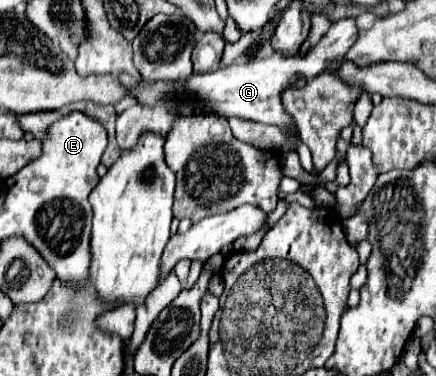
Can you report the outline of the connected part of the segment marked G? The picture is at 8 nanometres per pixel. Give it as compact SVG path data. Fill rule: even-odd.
M342 19L338 23L332 23L328 33L306 55L288 55L286 57L286 55L274 53L274 51L268 53L268 49L266 49L266 53L262 53L262 57L258 57L254 61L238 59L234 65L230 65L226 69L218 69L214 73L206 73L206 75L192 75L186 81L186 85L190 85L190 91L194 91L198 105L214 105L214 109L218 109L218 113L222 113L222 117L240 117L240 119L248 119L248 121L256 121L256 123L264 123L264 125L276 125L292 139L298 135L298 129L282 105L282 93L286 89L294 87L294 83L298 79L308 81L312 77L320 75L322 71L326 71L334 61L342 59L348 53L348 49L354 45L356 37L358 37L356 21Z

